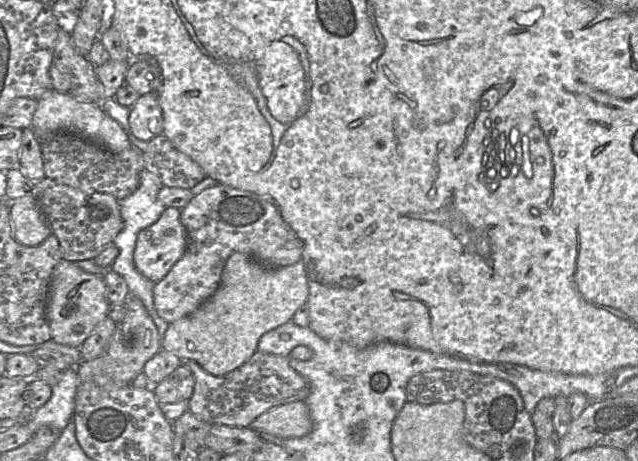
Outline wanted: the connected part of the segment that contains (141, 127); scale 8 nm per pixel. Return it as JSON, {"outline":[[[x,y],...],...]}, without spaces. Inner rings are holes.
{"outline":[[[156,91],[141,95],[131,107],[129,125],[133,135],[149,141],[163,132],[163,113]]]}

